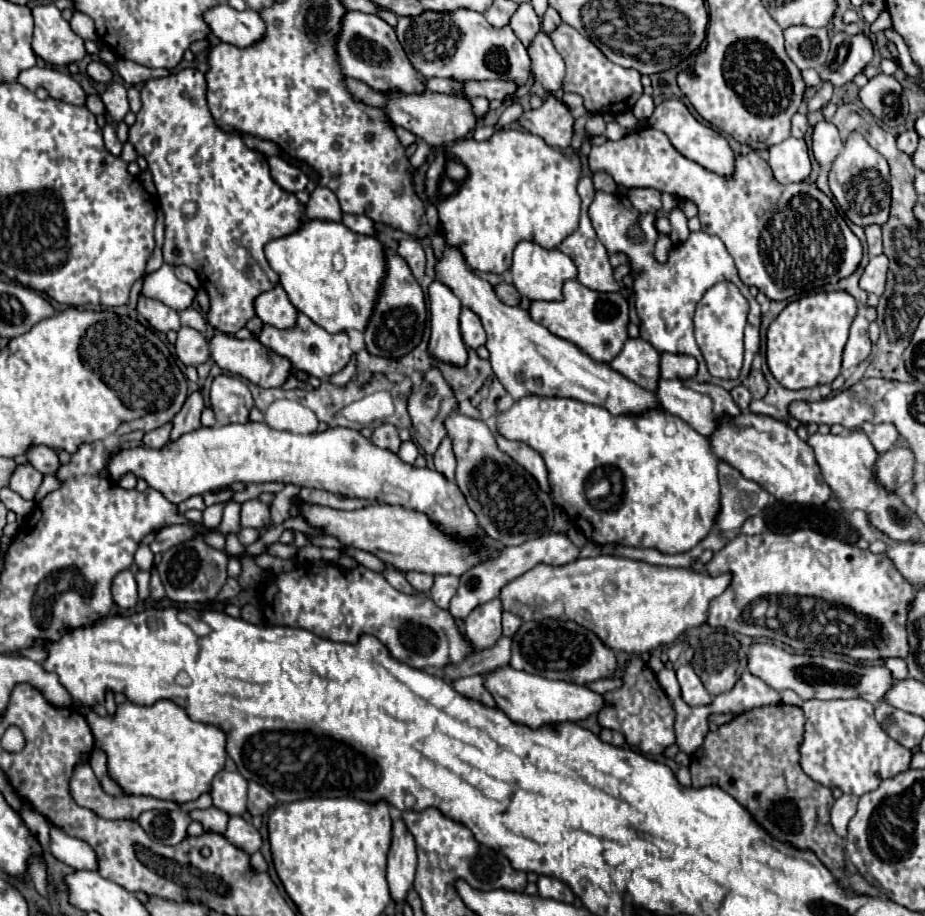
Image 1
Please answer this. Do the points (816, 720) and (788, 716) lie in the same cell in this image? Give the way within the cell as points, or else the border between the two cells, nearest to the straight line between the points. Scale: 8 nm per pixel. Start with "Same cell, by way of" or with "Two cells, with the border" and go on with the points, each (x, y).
Two cells, with the border (802, 707), (806, 722), (799, 746), (799, 764), (807, 776), (810, 776), (815, 782), (832, 789)

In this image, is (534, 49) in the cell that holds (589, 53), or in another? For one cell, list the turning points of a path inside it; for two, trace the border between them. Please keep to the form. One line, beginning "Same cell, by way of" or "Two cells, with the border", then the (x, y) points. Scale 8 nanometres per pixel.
Two cells, with the border (550, 35), (557, 52), (560, 52), (566, 64), (561, 92)

